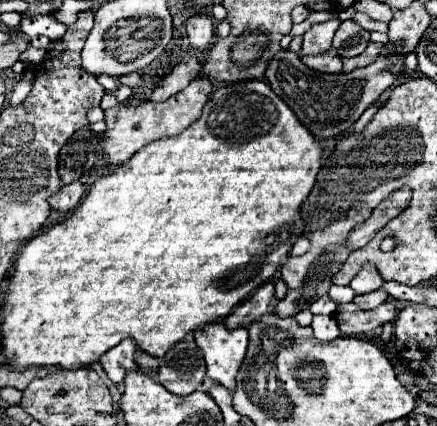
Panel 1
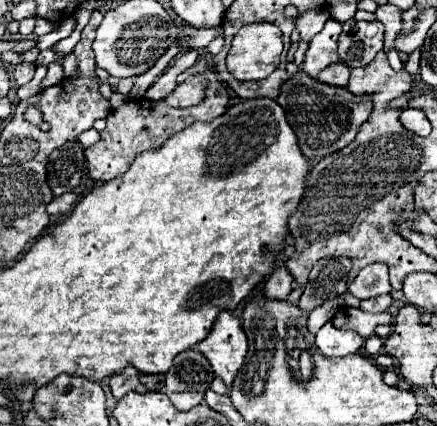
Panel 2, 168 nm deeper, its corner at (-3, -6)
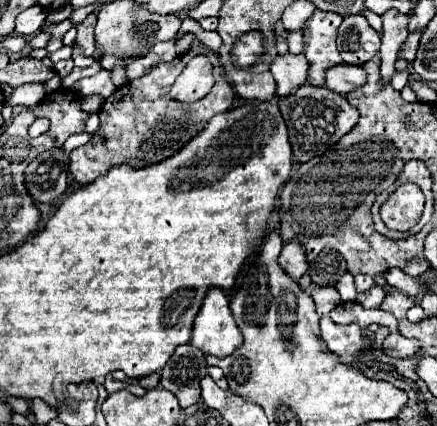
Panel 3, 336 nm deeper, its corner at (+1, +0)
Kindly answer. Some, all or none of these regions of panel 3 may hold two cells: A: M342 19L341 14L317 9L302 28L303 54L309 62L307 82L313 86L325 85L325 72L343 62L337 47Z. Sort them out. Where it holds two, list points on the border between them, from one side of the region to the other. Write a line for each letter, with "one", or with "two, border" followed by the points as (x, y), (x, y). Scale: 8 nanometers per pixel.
A: one

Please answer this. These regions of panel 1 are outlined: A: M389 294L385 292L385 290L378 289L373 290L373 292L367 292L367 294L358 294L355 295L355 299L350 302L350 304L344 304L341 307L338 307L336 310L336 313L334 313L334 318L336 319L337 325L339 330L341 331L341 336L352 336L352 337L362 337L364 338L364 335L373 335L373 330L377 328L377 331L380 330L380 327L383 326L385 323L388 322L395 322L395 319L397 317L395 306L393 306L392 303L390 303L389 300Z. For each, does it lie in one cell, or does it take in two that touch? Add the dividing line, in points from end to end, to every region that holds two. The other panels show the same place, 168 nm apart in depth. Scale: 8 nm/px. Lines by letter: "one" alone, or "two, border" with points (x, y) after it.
A: two, border (388, 300), (374, 308), (367, 309), (360, 308), (352, 302)

